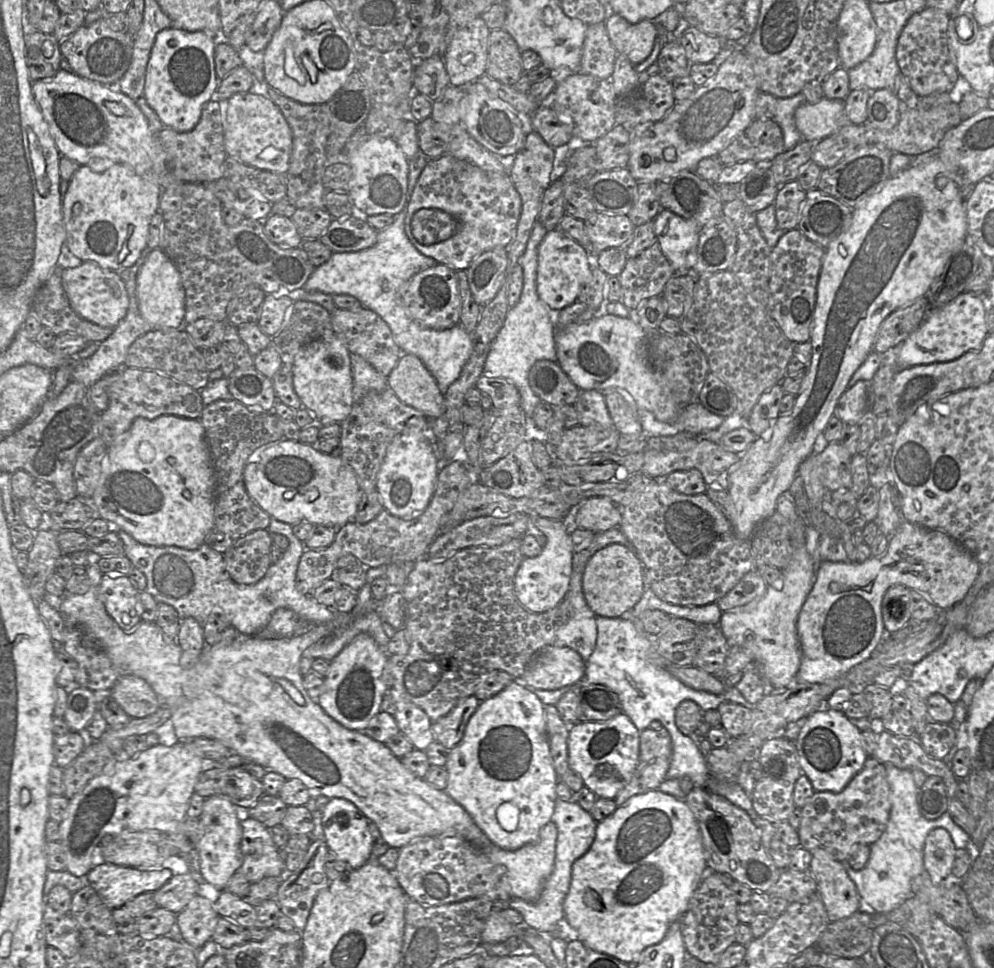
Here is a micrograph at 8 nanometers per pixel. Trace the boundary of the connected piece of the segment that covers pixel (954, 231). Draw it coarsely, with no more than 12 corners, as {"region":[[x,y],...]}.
{"region":[[936,152],[825,249],[789,415],[729,473],[749,541],[776,511],[882,322],[967,241]]}

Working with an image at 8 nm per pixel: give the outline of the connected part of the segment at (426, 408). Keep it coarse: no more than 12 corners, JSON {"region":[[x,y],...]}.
{"region":[[402,354],[388,387],[404,404],[434,418],[444,395],[424,363]]}

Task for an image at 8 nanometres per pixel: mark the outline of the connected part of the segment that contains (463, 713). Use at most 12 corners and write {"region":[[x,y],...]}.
{"region":[[472,695],[432,723],[434,741],[448,750],[461,741],[479,703]]}

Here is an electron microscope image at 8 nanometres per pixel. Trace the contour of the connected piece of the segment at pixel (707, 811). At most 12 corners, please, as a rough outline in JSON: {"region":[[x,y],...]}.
{"region":[[699,786],[685,802],[708,869],[766,893],[782,870],[743,809]]}

